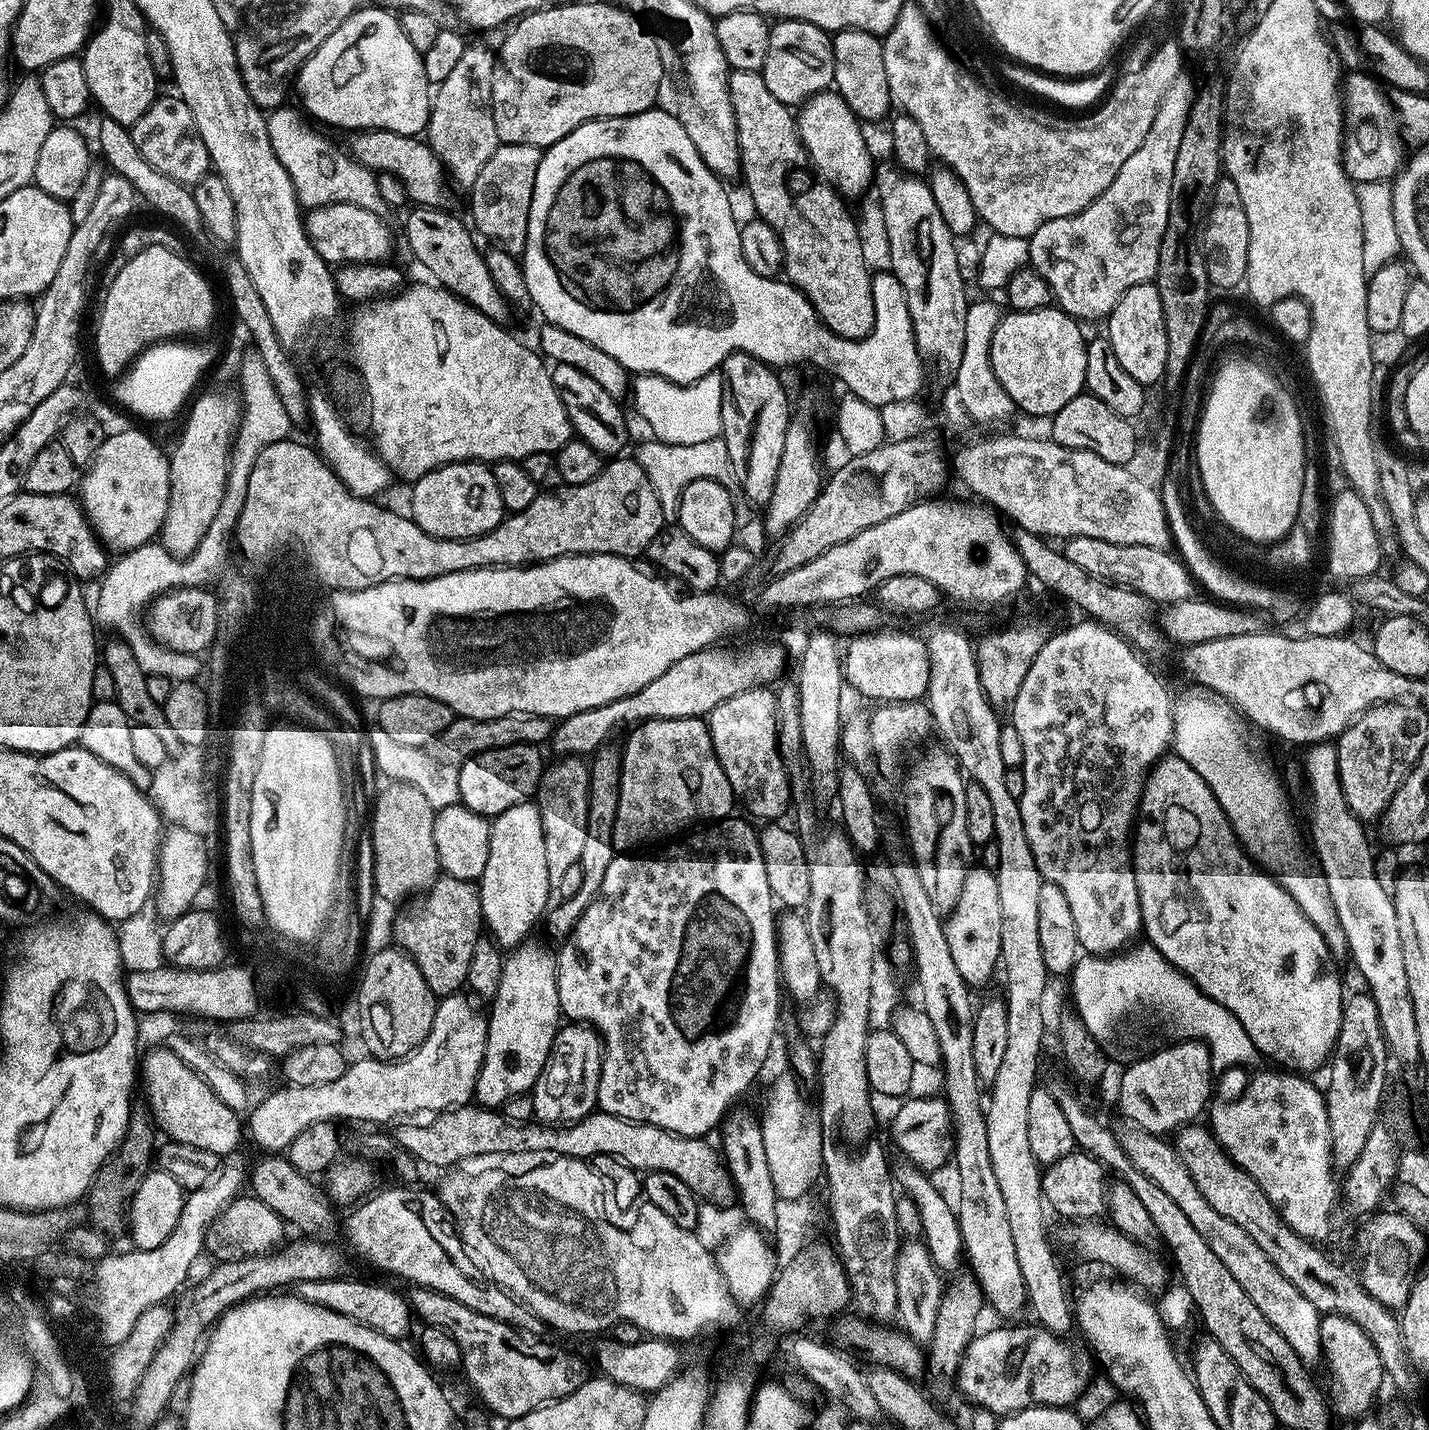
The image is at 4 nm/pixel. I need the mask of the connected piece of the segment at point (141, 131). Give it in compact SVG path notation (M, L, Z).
M161 95L138 122L130 125L134 146L138 146L142 158L146 158L146 162L150 162L154 170L162 170L162 174L174 178L179 184L196 186L204 167L209 167L208 151L196 132L196 123L186 102L179 95L171 95Z

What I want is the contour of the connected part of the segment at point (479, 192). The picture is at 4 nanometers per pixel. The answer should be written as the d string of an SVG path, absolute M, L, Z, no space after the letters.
M499 143L470 187L470 208L479 232L503 245L503 250L513 256L524 253L528 210L542 156L543 149L536 145Z

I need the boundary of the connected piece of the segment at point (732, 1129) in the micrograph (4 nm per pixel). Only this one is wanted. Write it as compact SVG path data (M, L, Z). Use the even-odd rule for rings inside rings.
M731 1109L720 1128L722 1134L722 1159L730 1173L735 1191L740 1191L738 1204L743 1209L747 1223L753 1228L772 1230L775 1226L775 1202L777 1194L767 1166L761 1121L750 1111Z

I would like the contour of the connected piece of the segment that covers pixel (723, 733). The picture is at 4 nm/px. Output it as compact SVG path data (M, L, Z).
M765 686L763 688L751 688L750 690L746 690L742 694L738 694L734 698L730 698L726 702L717 704L715 710L709 712L706 717L708 733L710 734L710 738L712 739L712 745L714 746L714 750L716 751L716 757L718 758L718 762L722 766L722 770L726 774L726 778L730 782L733 793L735 793L735 795L739 797L739 799L741 796L741 798L744 799L745 806L748 807L754 815L761 816L761 821L764 822L776 822L781 819L780 815L782 815L783 812L786 811L788 808L788 799L790 799L792 796L791 786L793 787L793 785L790 783L788 769L784 766L784 758L780 755L780 749L778 747L778 713L776 711L776 701L778 699L778 696L775 691L772 691L773 689L768 686Z

